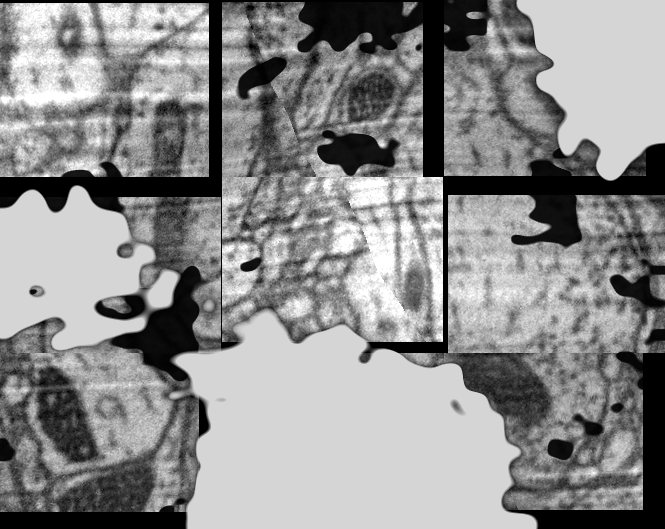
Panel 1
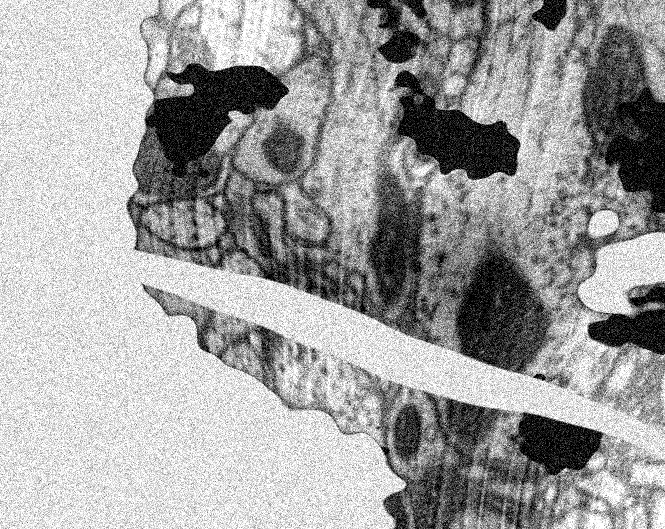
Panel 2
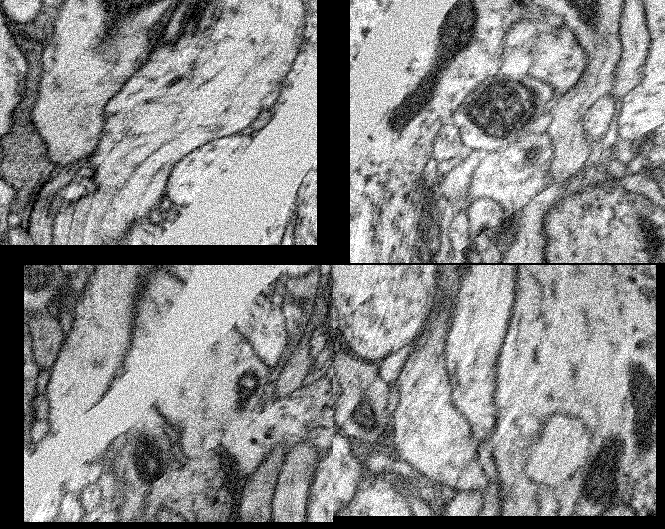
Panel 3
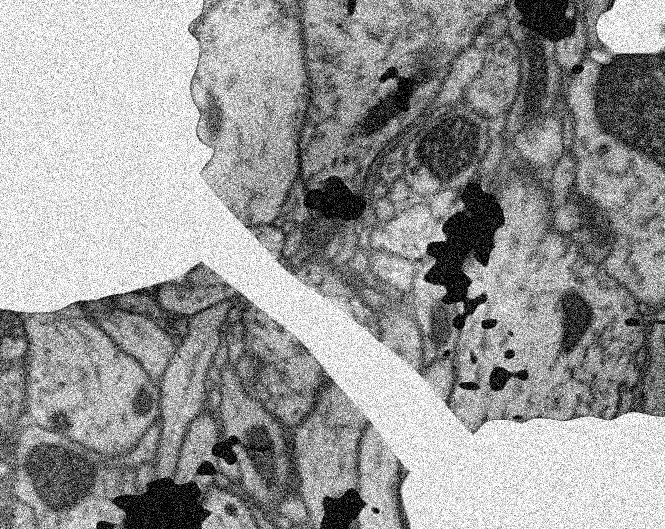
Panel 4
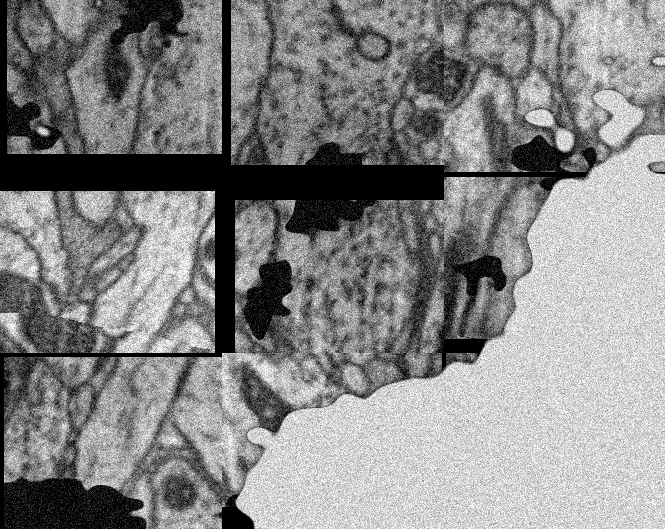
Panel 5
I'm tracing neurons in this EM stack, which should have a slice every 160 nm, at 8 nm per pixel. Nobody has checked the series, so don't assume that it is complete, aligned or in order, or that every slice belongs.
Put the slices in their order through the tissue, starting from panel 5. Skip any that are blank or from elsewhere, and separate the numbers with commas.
5, 3, 4, 1, 2

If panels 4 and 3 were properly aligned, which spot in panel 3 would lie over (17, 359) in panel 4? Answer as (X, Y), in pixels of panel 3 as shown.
(70, 281)

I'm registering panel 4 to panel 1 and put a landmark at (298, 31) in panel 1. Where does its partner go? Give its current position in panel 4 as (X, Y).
(403, 59)

